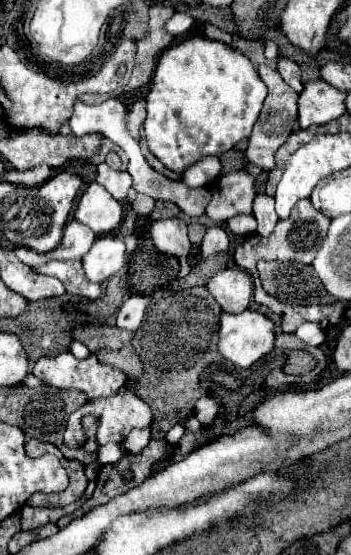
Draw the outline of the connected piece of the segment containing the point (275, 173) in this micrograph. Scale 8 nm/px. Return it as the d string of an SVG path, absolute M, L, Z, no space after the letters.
M298 130L298 132L292 132L290 138L286 140L286 144L276 152L276 166L270 170L270 178L268 178L268 184L266 184L266 194L268 196L274 196L276 192L276 184L286 168L286 162L288 158L304 144L308 144L310 140L314 138L314 132L312 130Z

